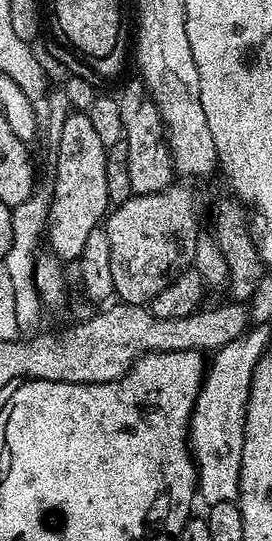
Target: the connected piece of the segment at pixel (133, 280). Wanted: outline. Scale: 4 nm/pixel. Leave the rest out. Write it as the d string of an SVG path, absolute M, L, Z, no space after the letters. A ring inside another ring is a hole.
M173 182L154 194L133 194L107 213L102 227L110 242L110 271L114 278L114 293L123 303L147 305L171 280L176 279L195 261L196 240L202 234L202 228L196 217L196 196L187 186L189 187L184 182Z

